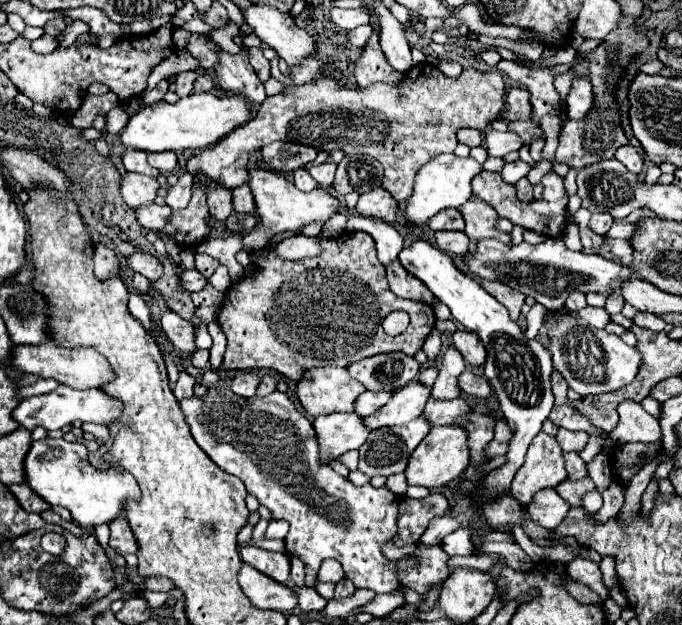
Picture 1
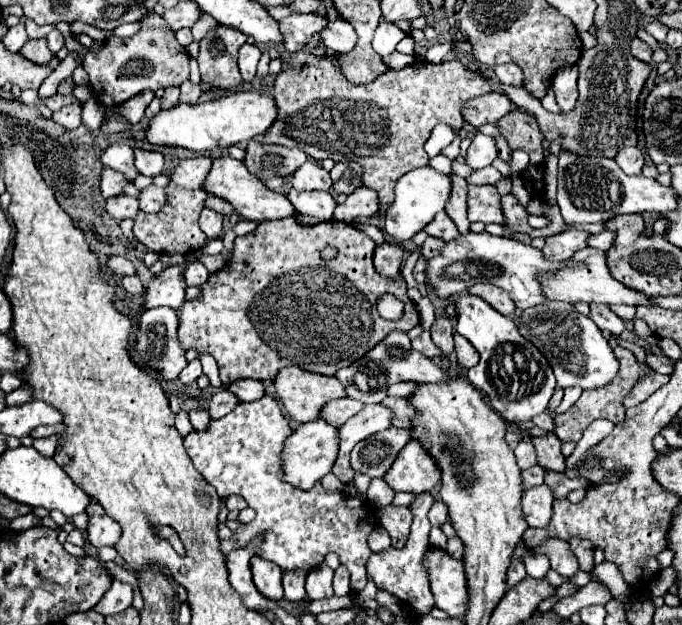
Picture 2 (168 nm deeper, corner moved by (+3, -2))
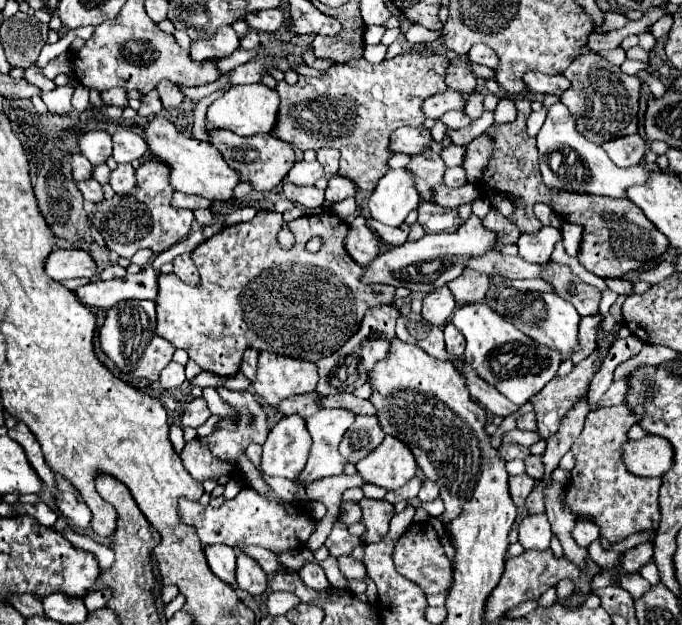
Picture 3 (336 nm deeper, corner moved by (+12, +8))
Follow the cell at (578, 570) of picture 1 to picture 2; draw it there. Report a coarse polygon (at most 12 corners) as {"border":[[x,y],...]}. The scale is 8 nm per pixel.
{"border":[[545,539],[531,549],[535,555],[549,557],[551,569],[563,577],[579,571],[569,543]]}

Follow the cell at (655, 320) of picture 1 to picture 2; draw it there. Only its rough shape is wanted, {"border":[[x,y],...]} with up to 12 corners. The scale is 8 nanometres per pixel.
{"border":[[591,303],[589,317],[599,329],[623,333],[623,319],[607,305]]}

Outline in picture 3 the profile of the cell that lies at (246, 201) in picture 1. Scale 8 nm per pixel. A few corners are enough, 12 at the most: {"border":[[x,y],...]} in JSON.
{"border":[[174,193],[172,205],[178,209],[212,207],[212,201],[196,195]]}

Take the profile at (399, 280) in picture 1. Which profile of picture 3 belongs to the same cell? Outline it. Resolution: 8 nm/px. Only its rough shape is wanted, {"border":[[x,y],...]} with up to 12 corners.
{"border":[[366,217],[350,223],[346,251],[360,265],[380,255],[380,237]]}

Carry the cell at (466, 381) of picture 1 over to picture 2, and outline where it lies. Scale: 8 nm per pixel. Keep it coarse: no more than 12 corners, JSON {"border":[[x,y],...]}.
{"border":[[391,331],[335,377],[361,403],[399,381],[435,383],[441,367]]}

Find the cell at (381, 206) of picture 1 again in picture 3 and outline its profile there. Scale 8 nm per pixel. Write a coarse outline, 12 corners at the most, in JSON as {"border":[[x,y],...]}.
{"border":[[340,175],[328,181],[326,201],[356,197],[356,185]]}

